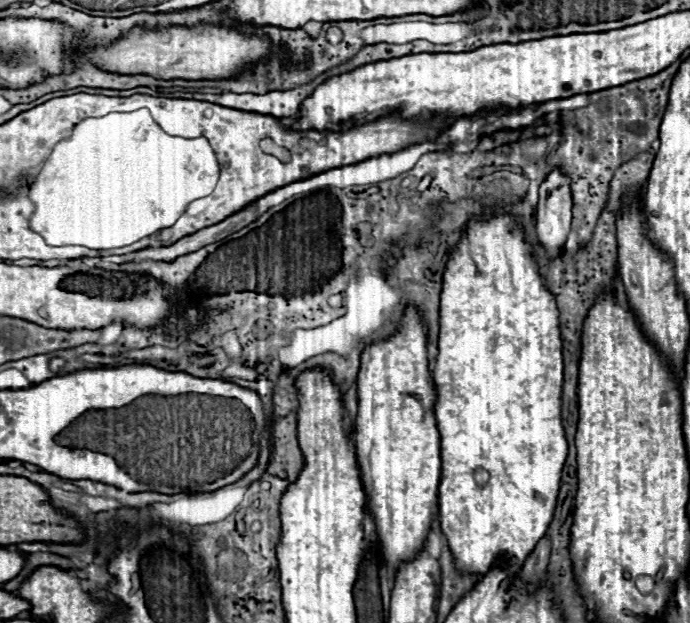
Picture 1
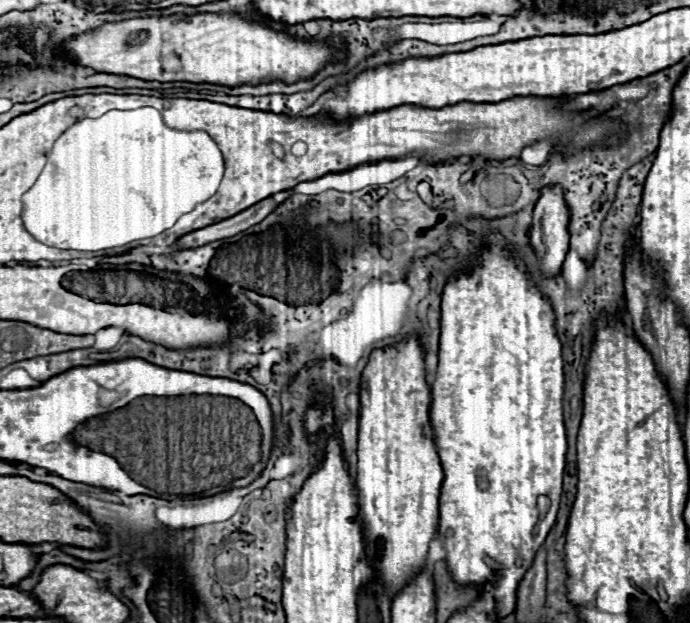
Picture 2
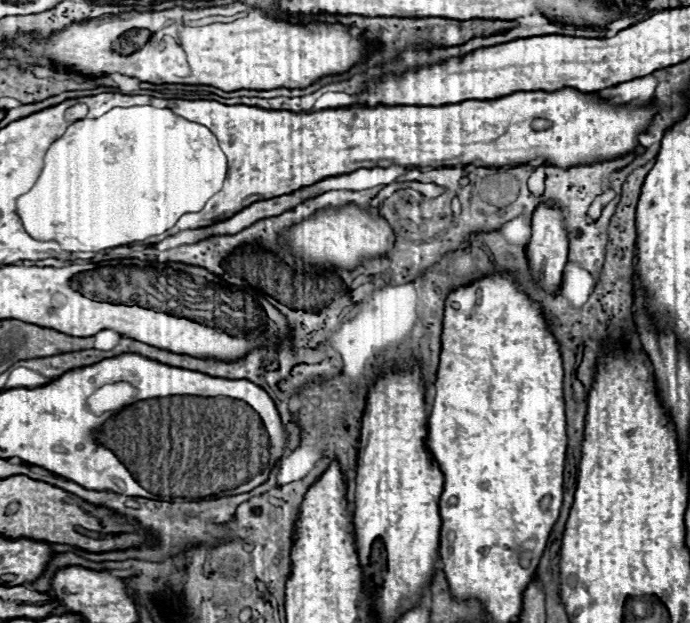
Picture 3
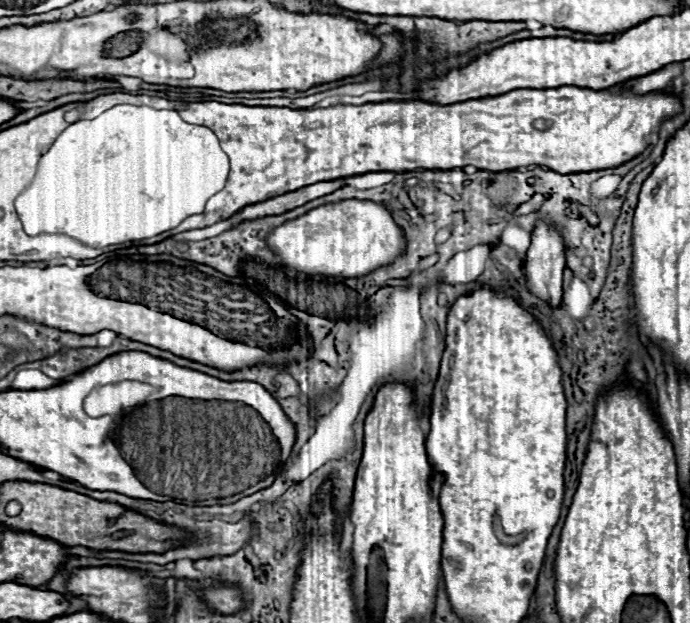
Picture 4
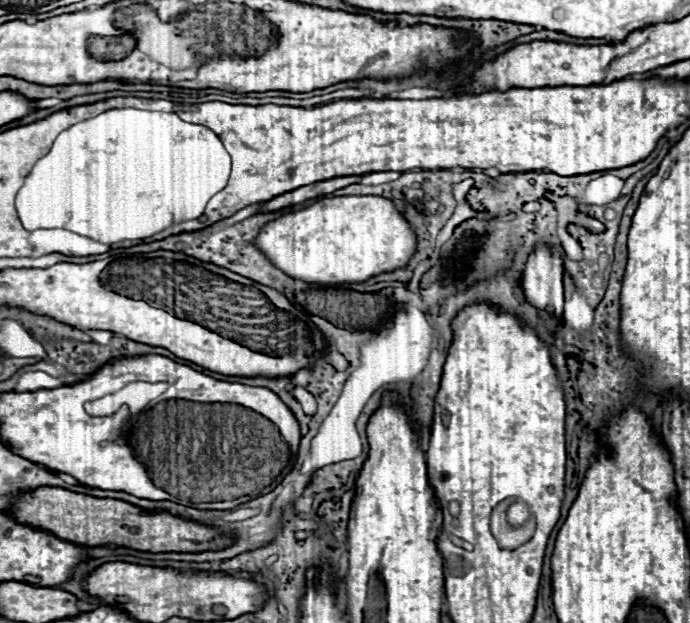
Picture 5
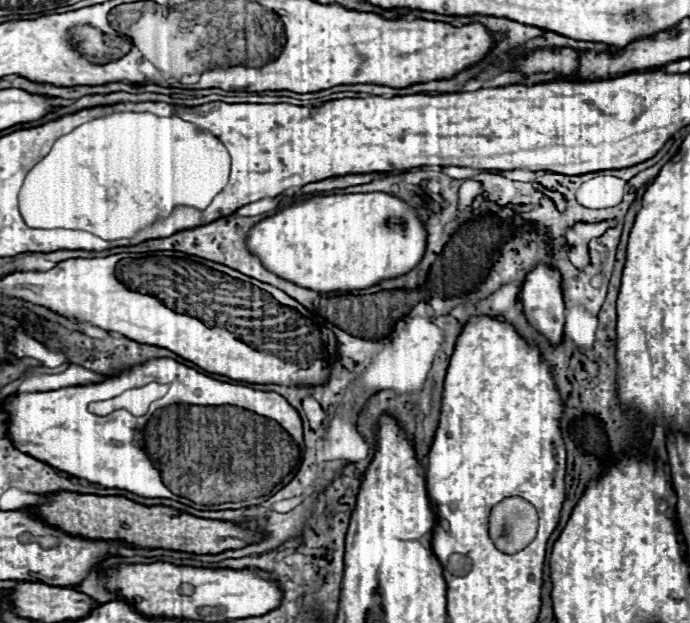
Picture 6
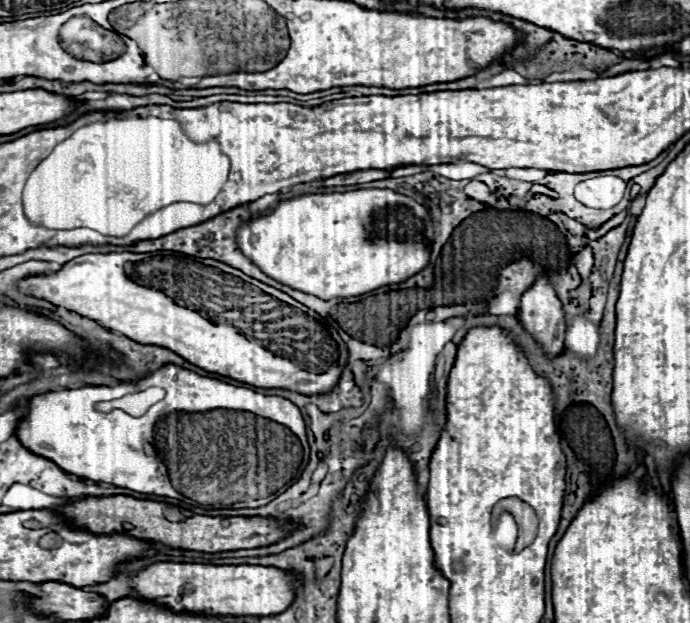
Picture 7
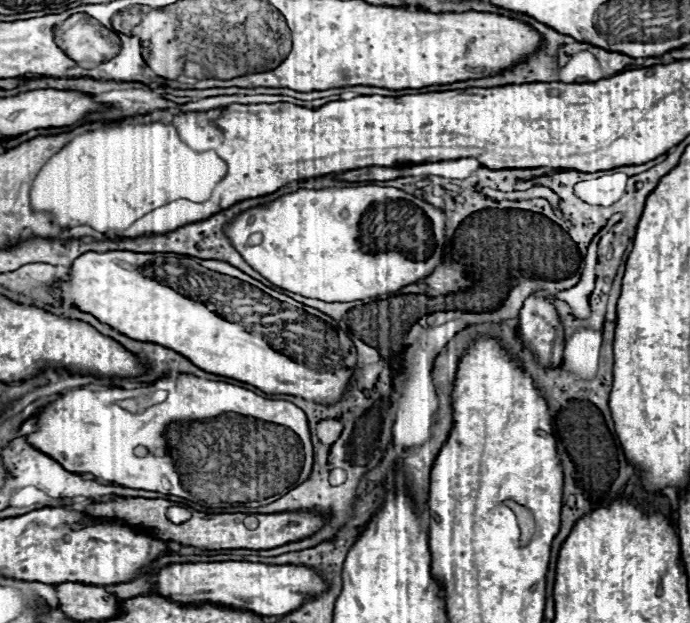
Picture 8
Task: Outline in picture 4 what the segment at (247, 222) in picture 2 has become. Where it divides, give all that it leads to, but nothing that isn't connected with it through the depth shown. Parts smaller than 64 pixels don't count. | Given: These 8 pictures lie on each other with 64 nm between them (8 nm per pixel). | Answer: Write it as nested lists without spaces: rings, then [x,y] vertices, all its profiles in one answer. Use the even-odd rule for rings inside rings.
[[[326,180],[326,182],[316,182],[316,184],[310,184],[310,186],[298,188],[294,192],[286,192],[286,194],[276,196],[276,198],[270,198],[266,202],[250,204],[236,218],[234,226],[240,224],[240,222],[244,222],[244,220],[250,220],[250,218],[262,218],[262,216],[274,216],[274,214],[288,212],[288,210],[292,210],[296,206],[302,206],[302,204],[314,200],[314,198],[326,196],[326,194],[330,194],[336,188],[342,188],[342,186],[344,186],[344,180]]]

